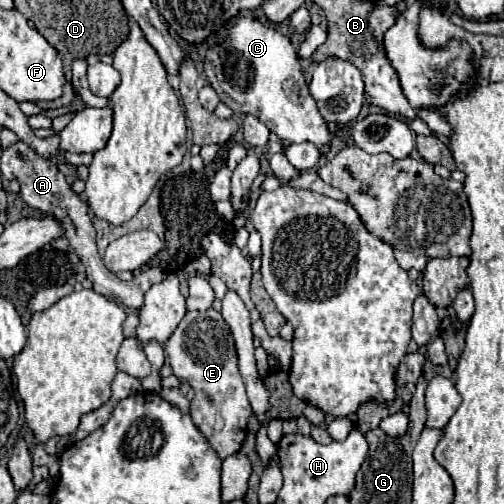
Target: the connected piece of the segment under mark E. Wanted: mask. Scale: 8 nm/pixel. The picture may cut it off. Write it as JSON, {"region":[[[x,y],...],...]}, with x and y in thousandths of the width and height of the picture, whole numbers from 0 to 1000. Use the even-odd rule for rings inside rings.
{"region":[[[431,615],[371,619],[339,671],[327,683],[327,702],[339,710],[343,742],[379,762],[387,786],[379,794],[379,833],[411,869],[438,913],[470,901],[490,857],[498,802],[486,782],[478,742],[470,734],[470,694],[458,655]]]}

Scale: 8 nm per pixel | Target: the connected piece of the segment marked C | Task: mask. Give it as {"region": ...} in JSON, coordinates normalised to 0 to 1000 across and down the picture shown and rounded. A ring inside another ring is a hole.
{"region":[[[474,32],[446,87],[435,87],[411,103],[407,143],[415,167],[435,187],[435,194],[478,226],[502,226],[538,262],[573,286],[621,282],[641,306],[653,302],[653,258],[649,242],[629,218],[621,190],[605,167],[601,143],[593,135],[589,103],[573,75],[546,63],[530,44]]]}

